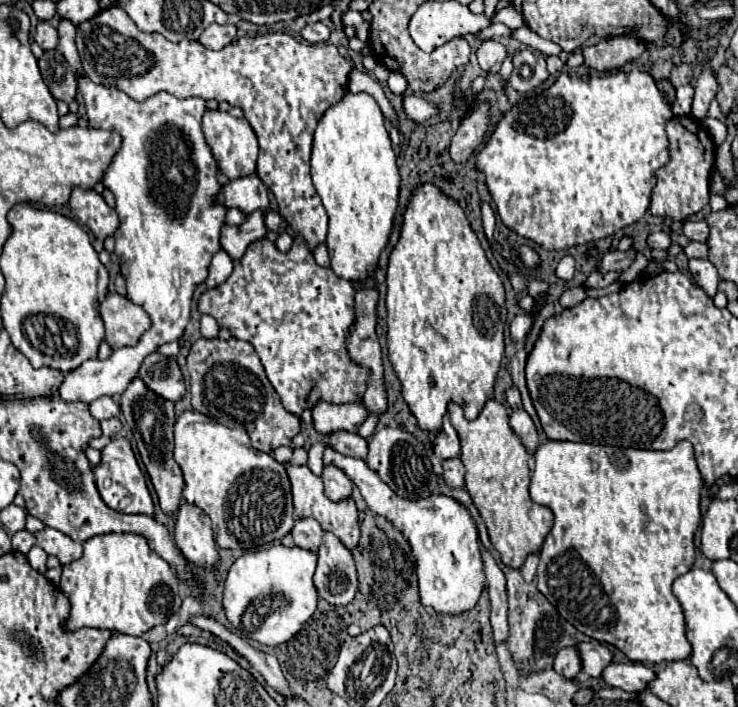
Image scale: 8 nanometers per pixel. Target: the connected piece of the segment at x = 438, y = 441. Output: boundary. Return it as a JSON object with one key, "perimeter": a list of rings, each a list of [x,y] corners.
{"perimeter":[[[444,417],[442,431],[434,439],[434,455],[440,459],[452,459],[458,457],[458,435],[456,429],[450,423],[450,417]]]}

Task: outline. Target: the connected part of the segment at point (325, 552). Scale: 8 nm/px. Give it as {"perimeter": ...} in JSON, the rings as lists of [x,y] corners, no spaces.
{"perimeter":[[[330,531],[324,535],[324,541],[318,549],[318,567],[316,567],[316,575],[314,575],[314,585],[318,589],[320,599],[326,599],[330,605],[348,605],[354,599],[354,593],[356,593],[358,577],[356,577],[356,567],[354,567],[354,561],[352,561],[352,553]]]}

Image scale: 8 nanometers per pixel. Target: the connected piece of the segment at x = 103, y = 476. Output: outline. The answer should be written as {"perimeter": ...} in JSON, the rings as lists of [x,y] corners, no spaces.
{"perimeter":[[[112,439],[104,449],[102,449],[102,463],[94,467],[96,475],[96,487],[100,491],[100,497],[104,503],[120,513],[144,513],[144,515],[154,515],[154,505],[152,497],[146,487],[144,473],[138,467],[138,461],[132,453],[132,447],[126,439]]]}

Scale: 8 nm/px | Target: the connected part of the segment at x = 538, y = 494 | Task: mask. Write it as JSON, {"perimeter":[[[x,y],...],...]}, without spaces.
{"perimeter":[[[544,441],[534,451],[534,469],[530,481],[530,499],[538,505],[552,509],[554,513],[554,527],[546,537],[542,551],[540,551],[540,565],[538,565],[538,591],[558,607],[558,613],[572,623],[580,633],[600,641],[610,643],[620,649],[630,661],[640,663],[662,663],[674,659],[690,657],[690,643],[684,635],[684,615],[678,599],[672,595],[672,583],[676,577],[690,571],[694,563],[694,533],[700,525],[700,491],[704,481],[698,473],[692,445],[688,441],[680,441],[670,451],[648,451],[648,449],[622,449],[622,447],[606,447],[606,445],[592,445],[592,443],[572,443],[572,441]]]}

